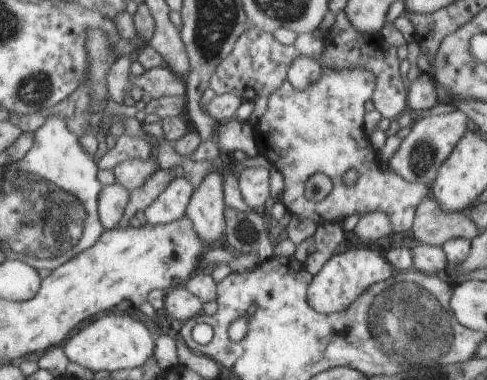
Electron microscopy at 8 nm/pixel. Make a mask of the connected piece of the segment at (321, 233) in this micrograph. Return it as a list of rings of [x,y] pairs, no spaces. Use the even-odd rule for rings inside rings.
[[[337,223],[318,224],[314,235],[315,250],[307,255],[304,264],[311,274],[316,275],[335,254],[337,246],[343,242],[345,235]]]

